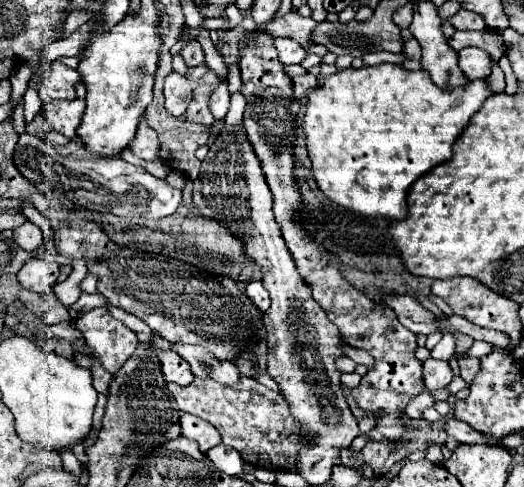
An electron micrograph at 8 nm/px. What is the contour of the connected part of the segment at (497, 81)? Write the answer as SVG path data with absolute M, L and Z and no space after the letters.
M492 63L492 72L485 79L492 94L501 93L505 89L505 76L498 63Z

